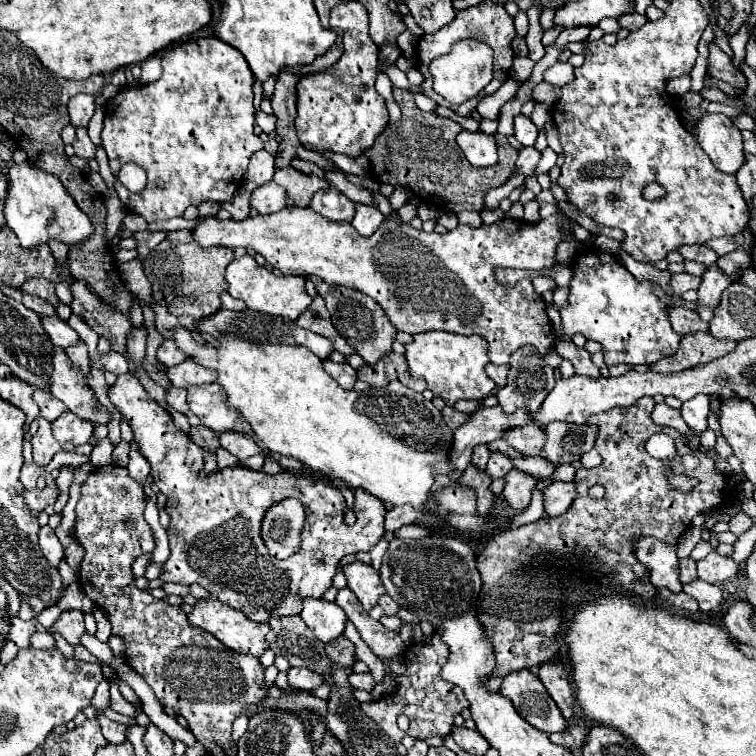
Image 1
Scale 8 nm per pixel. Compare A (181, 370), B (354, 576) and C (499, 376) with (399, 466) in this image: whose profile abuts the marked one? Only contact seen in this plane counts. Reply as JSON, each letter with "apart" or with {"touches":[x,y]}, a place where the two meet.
{"A":{"touches":[204,367]},"B":"apart","C":"apart"}

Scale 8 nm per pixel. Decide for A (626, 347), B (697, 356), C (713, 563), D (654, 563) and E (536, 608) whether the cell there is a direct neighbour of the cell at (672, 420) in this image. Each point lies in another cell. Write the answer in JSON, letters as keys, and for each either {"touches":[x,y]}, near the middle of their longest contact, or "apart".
{"A":"apart","B":"apart","C":"apart","D":"apart","E":{"touches":[664,425]}}

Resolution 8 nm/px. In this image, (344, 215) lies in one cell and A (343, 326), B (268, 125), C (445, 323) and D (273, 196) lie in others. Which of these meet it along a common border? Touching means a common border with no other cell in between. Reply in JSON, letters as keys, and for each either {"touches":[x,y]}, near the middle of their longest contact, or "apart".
{"A":"apart","B":"apart","C":{"touches":[326,217]},"D":"apart"}

